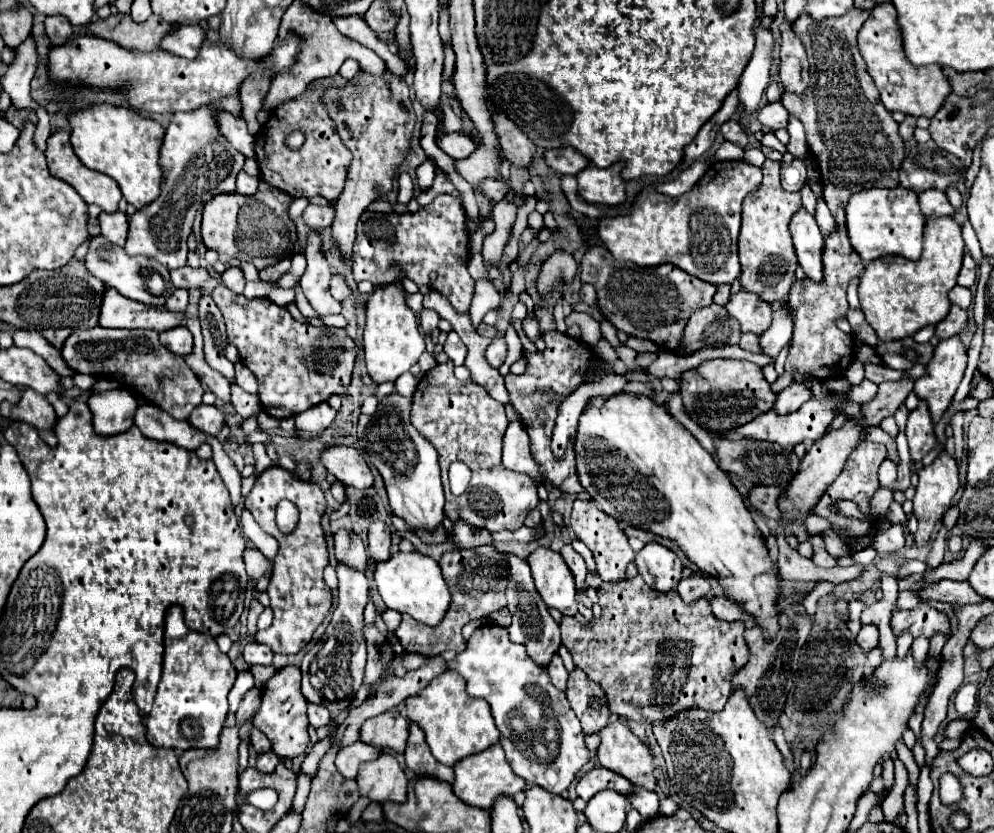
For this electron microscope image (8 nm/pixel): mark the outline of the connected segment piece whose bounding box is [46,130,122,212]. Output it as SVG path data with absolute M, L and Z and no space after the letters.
M58 130L58 132L54 132L54 134L48 138L46 158L48 158L48 168L50 168L50 172L52 172L56 178L68 182L68 184L82 196L82 200L84 200L86 204L96 204L96 206L100 206L104 212L116 212L116 210L118 210L118 202L122 200L122 192L120 192L118 184L114 184L114 180L110 180L110 176L102 176L100 172L94 172L94 170L86 168L86 166L78 160L78 156L74 156L74 150L72 150L72 144L70 144L68 138L70 138L70 136L68 136L68 132L64 132L64 130Z

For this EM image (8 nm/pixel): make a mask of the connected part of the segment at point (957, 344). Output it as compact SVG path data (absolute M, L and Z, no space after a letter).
M960 336L940 340L934 348L934 356L926 366L926 374L916 380L914 392L928 402L934 424L942 418L958 390L966 372L968 354Z

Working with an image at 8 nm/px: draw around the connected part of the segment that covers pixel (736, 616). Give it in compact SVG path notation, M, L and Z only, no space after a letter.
M714 596L712 598L712 612L714 612L716 618L728 620L728 622L732 622L732 620L748 622L748 620L752 620L748 616L748 612L746 610L742 612L742 606L738 606L738 602L730 600L728 596Z

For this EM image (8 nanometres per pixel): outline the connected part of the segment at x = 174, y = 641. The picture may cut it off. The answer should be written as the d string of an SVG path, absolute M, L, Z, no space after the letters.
M170 606L164 618L164 664L162 664L162 678L158 684L158 694L152 706L152 712L148 716L146 728L148 728L148 740L150 744L158 748L178 748L178 750L190 750L190 748L216 748L220 730L224 728L224 720L228 714L228 692L234 686L236 680L236 668L228 660L226 654L222 654L216 646L216 640L208 634L194 632L184 624L184 614L180 606Z

